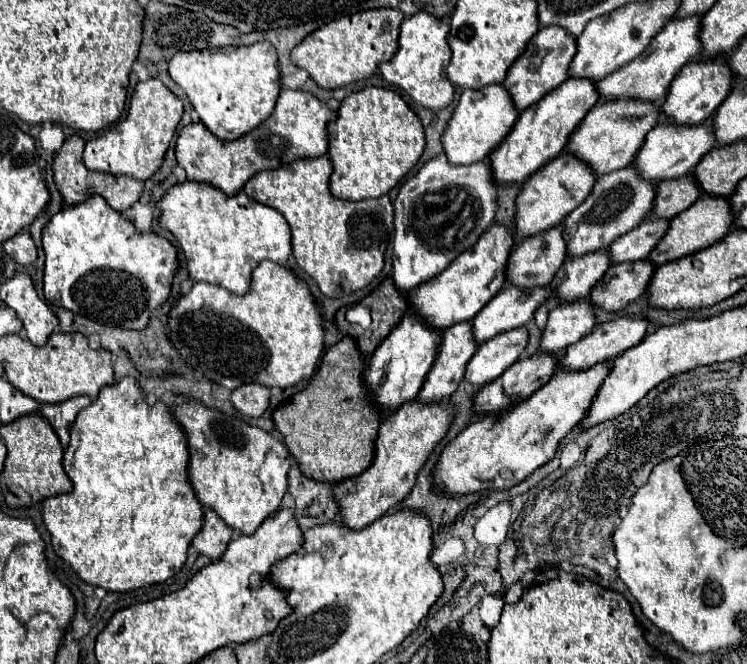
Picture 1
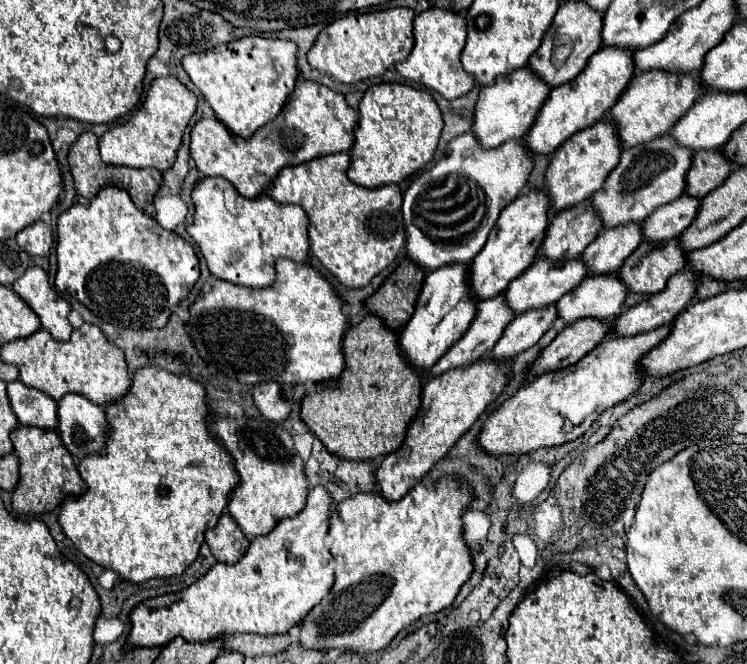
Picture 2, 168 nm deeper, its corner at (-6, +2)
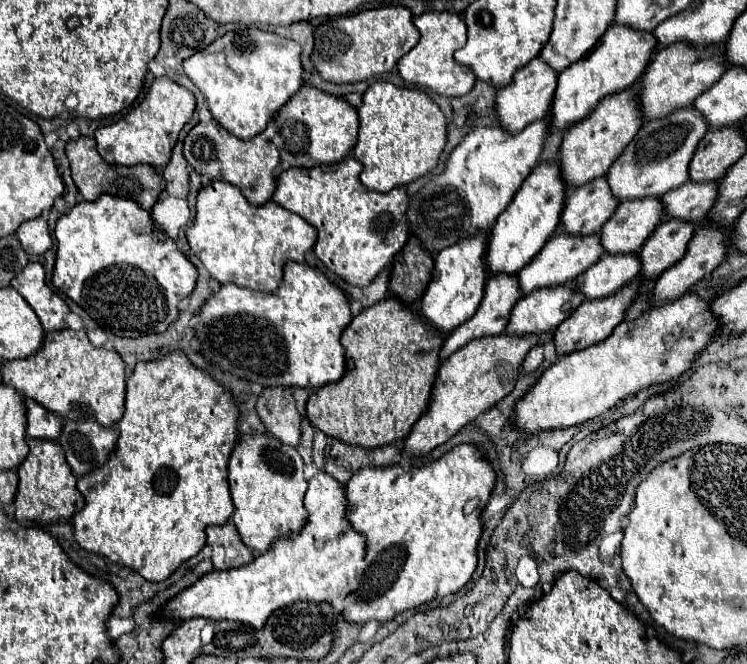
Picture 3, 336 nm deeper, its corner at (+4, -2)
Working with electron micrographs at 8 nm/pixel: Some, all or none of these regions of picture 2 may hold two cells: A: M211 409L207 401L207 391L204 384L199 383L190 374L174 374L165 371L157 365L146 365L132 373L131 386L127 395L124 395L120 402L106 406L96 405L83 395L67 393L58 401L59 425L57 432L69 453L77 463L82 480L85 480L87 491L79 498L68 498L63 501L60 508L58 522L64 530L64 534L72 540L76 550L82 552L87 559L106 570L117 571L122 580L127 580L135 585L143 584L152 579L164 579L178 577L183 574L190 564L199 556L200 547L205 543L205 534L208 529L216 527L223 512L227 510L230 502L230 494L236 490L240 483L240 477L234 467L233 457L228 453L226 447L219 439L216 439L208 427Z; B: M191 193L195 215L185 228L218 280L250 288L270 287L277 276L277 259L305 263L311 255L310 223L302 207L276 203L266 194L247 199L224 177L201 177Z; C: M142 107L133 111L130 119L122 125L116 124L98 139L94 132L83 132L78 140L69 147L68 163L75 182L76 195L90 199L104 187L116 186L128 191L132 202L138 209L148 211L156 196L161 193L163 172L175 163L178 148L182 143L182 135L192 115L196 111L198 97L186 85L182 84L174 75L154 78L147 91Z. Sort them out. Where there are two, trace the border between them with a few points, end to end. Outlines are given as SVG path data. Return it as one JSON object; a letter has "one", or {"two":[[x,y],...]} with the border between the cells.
{"A":{"two":[[105,406],[108,424],[105,445],[77,463]]},"B":"one","C":{"two":[[99,139],[99,154],[105,162],[138,168],[152,167],[162,172]]}}

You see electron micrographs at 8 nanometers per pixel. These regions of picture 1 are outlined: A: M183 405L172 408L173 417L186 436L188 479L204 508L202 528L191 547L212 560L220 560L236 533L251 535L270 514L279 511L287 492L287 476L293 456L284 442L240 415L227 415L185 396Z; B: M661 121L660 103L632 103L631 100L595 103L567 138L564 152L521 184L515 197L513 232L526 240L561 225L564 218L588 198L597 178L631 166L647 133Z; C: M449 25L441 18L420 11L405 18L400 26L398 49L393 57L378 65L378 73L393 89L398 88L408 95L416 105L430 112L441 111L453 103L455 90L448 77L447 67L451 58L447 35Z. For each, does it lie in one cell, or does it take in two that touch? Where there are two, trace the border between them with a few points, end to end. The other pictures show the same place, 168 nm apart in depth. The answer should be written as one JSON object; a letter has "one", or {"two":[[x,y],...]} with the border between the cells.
{"A":{"two":[[204,509],[206,507],[211,508],[236,532]]},"B":{"two":[[564,152],[582,162],[597,177]]},"C":"one"}

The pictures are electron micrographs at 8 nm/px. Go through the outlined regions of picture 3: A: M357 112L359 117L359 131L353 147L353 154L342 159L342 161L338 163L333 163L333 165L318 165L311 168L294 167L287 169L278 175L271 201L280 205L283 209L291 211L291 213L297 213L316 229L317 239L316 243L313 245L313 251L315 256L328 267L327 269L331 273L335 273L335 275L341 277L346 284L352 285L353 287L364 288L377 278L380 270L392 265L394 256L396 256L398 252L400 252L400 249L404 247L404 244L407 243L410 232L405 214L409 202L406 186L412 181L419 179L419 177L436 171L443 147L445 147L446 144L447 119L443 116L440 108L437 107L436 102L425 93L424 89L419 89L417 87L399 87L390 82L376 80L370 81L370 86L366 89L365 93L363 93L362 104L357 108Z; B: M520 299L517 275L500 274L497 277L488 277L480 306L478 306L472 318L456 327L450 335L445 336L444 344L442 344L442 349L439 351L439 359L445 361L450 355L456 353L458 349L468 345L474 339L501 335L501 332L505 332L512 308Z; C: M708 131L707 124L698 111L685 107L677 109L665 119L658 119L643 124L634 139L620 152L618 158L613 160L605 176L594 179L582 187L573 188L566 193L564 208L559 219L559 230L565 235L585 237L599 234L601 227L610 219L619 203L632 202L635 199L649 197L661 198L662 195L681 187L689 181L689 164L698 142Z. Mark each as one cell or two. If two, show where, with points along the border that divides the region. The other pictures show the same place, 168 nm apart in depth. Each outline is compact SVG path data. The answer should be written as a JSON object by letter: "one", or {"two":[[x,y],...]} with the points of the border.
{"A":{"two":[[352,154],[362,167],[358,179],[367,188],[386,191],[398,185],[405,187]]},"B":"one","C":{"two":[[605,176],[607,187],[618,204]]}}

